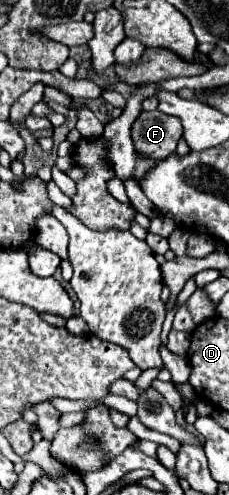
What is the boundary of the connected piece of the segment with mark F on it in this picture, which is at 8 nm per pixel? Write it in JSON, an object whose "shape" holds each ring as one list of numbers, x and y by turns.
{"shape":[[142,111,132,125,132,139,136,149,154,161,162,161,174,153,180,137,180,119,168,117,160,111]]}

